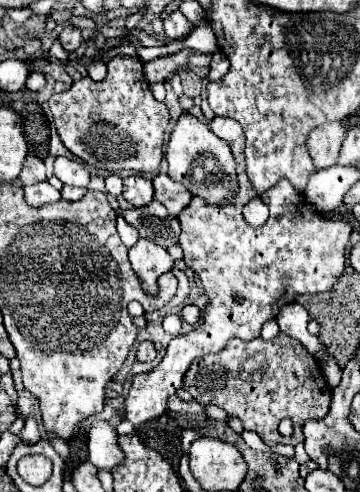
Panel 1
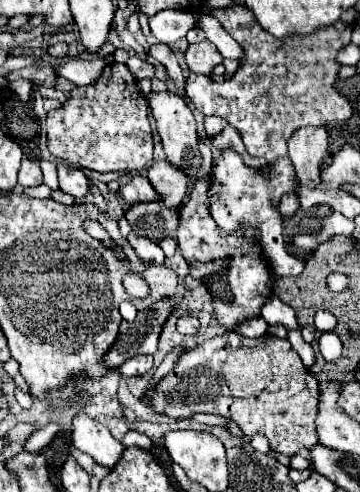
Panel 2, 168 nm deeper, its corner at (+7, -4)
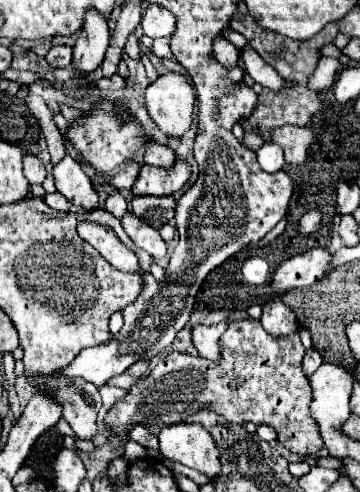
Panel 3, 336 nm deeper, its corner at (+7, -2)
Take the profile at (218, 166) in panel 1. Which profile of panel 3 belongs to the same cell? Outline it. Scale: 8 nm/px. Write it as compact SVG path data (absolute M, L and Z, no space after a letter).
M165 72L145 88L145 106L159 130L171 138L181 138L193 122L195 90L183 74Z

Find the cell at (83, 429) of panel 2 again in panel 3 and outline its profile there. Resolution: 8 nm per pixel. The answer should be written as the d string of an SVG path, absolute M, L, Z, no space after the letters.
M55 374L49 378L31 378L39 388L51 390L63 404L63 418L73 428L77 440L93 440L99 432L97 410L101 408L101 396L97 386L85 380L65 380Z

